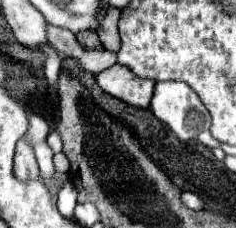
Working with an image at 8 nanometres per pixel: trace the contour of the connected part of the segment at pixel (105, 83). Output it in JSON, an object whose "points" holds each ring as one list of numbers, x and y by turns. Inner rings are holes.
{"points":[[120,63,98,73,96,81,102,87,102,91,136,107,150,107,150,99,154,95,156,85,154,79,142,79,134,75,130,67,124,67]]}

